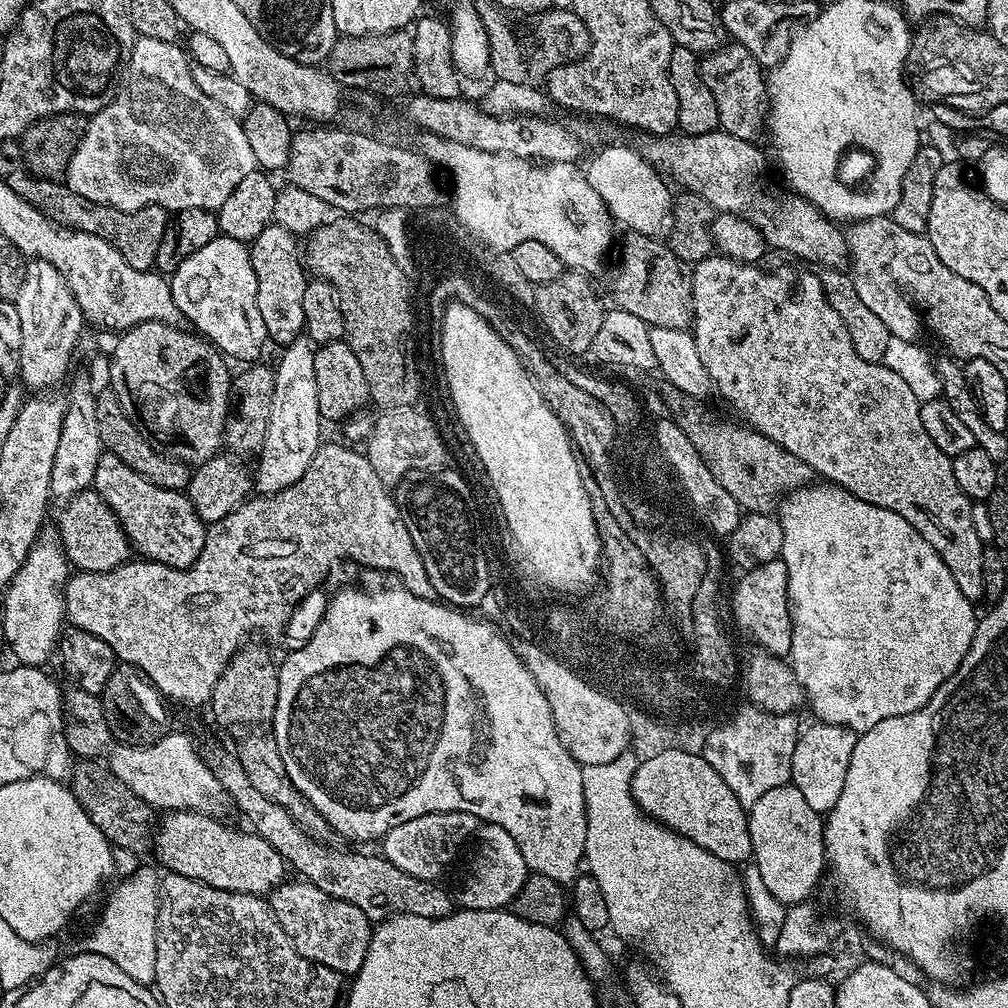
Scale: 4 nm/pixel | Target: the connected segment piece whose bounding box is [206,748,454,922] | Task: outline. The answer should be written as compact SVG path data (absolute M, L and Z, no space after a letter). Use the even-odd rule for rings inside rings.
M212 748L206 752L208 768L220 783L223 795L229 796L236 803L236 808L248 819L247 827L261 836L278 854L282 854L285 865L297 868L299 875L308 883L318 886L318 890L326 890L334 898L342 898L342 902L350 902L350 906L358 906L362 914L366 914L369 922L387 920L390 916L402 914L418 914L422 918L446 918L454 910L454 896L450 891L439 888L439 883L422 878L414 878L396 866L383 855L367 856L364 852L339 852L336 846L329 846L312 840L299 828L278 806L270 802L260 790L254 790L250 778L246 778L246 770L242 770L242 762L235 751L227 752L224 748Z

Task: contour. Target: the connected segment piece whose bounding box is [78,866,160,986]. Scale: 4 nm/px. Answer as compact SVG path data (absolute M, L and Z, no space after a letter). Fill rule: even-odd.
M144 866L123 877L111 894L92 932L84 937L79 949L100 954L114 962L119 969L139 984L155 983L157 962L157 894L159 873Z

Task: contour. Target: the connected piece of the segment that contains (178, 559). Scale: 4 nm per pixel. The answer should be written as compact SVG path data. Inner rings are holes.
M107 450L101 451L98 458L92 488L104 499L106 506L110 506L114 510L122 530L128 536L128 543L143 559L153 560L171 568L188 568L199 558L204 545L206 525L203 520L198 518L194 506L184 492L162 490L158 486L154 486L154 482L146 482L146 478L142 478L142 474L130 470L130 466L126 466L126 462L122 462L122 458L118 458Z

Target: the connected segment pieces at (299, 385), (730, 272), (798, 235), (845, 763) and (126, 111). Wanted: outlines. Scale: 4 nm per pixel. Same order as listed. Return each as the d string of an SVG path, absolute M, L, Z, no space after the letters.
M307 335L294 338L283 349L280 361L274 364L274 402L270 409L270 426L266 426L266 442L262 442L254 467L254 488L257 493L277 492L302 478L306 466L320 449L320 424L318 410L318 382L314 382L314 354L316 348Z
M711 254L706 259L699 261L692 268L693 282L693 318L694 327L691 329L692 340L696 343L698 358L702 358L702 366L706 366L706 374L712 380L715 391L720 391L720 396L737 412L744 416L743 423L751 429L755 429L763 436L769 436L778 446L782 446L794 458L806 462L806 466L812 468L817 477L831 482L838 488L845 488L850 494L854 494L859 500L865 500L871 504L882 506L886 510L894 510L894 514L902 514L930 546L934 546L936 553L946 562L946 570L954 574L954 582L958 582L958 590L966 594L966 598L973 602L980 602L984 599L982 582L982 558L986 547L985 541L980 541L980 532L976 529L976 520L972 517L973 501L969 500L966 494L958 486L958 481L954 479L952 469L952 457L942 454L938 446L926 434L926 426L922 426L922 414L920 413L921 401L914 398L910 386L894 374L884 363L875 364L866 362L858 358L854 346L850 342L850 334L838 318L838 310L830 306L830 302L824 297L824 288L820 284L820 277L815 271L795 272L792 268L784 268L781 272L767 272L764 268L756 268L755 263L733 260L723 254Z
M723 130L697 136L654 136L645 141L642 153L660 175L673 185L681 184L681 189L706 198L717 213L749 220L769 249L789 252L805 260L808 266L839 269L843 265L840 263L849 259L845 233L839 232L827 220L827 215L795 194L783 196L780 192L760 188L764 184L764 156L753 141L734 138L734 134Z
M812 722L808 729L806 727L799 733L797 738L797 745L794 746L793 762L792 762L792 777L791 783L797 788L803 796L806 797L806 802L810 805L810 810L821 814L827 814L832 807L838 802L838 798L842 798L842 786L846 786L846 770L850 770L850 754L854 754L854 746L856 745L857 733L851 732L849 728L842 726L834 726L833 724L821 724L819 722Z
M137 35L111 102L101 112L91 113L89 120L92 121L83 125L78 146L72 151L66 183L74 194L82 194L90 202L123 212L142 210L147 204L156 204L172 214L195 208L219 210L222 202L234 194L238 182L257 171L243 123L194 86L192 64L185 49L176 42Z

